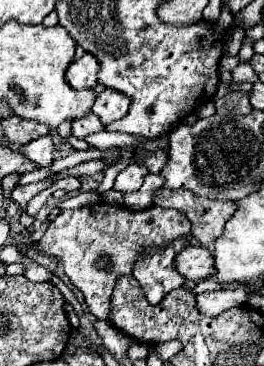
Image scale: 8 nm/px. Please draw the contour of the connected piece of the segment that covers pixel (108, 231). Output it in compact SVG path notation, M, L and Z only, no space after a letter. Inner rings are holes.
M99 201L89 207L61 211L61 215L53 223L49 223L41 241L33 243L33 249L39 255L63 263L65 275L83 293L89 311L97 319L107 319L109 297L113 293L115 279L119 275L129 275L135 261L141 257L145 249L149 247L153 251L165 249L167 243L175 241L177 237L191 239L191 223L183 213L175 209L163 209L153 205L141 211L133 211L133 209ZM103 255L111 257L113 261L111 271L101 271L101 267L97 265L97 259Z

